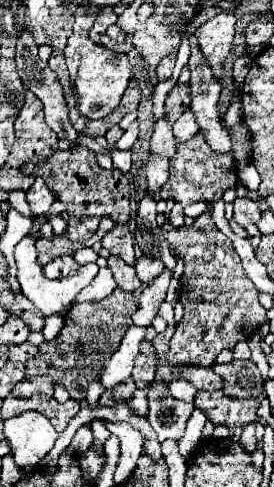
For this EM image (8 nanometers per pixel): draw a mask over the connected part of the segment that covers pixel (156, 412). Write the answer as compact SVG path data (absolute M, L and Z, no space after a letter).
M155 379L149 387L149 413L147 419L157 431L157 439L175 439L179 441L185 431L185 423L193 413L191 403L183 403L171 397L165 383Z

